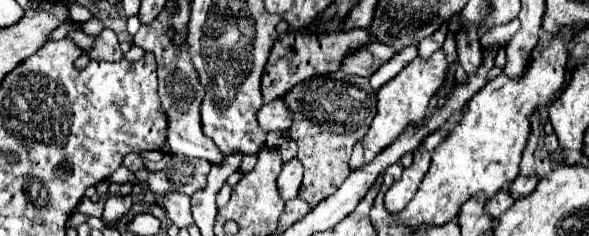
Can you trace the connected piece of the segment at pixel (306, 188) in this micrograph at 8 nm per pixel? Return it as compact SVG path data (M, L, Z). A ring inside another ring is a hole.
M334 71L298 83L284 95L284 101L294 111L294 123L290 131L292 139L298 143L298 159L304 165L300 197L304 197L310 207L314 207L318 201L330 197L348 177L352 147L366 135L376 115L376 95L368 79Z

